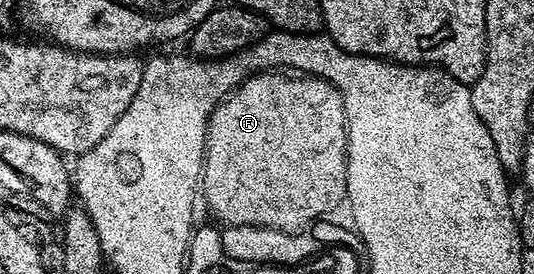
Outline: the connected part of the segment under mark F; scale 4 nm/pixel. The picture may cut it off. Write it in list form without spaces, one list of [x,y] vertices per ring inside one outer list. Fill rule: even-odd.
[[[279,70],[257,72],[248,80],[244,80],[227,99],[222,100],[212,110],[211,119],[207,122],[207,149],[203,155],[201,196],[202,199],[203,196],[207,199],[212,217],[216,221],[224,219],[240,223],[251,221],[254,224],[280,225],[282,231],[292,229],[300,233],[318,220],[315,204],[319,204],[319,200],[323,200],[323,208],[327,208],[327,204],[335,204],[335,200],[343,204],[339,196],[345,200],[347,198],[347,115],[343,109],[343,96],[338,88],[334,88],[328,80],[321,80],[317,76],[284,74]],[[315,180],[335,180],[335,184],[339,184],[339,192],[327,192],[327,188],[323,188],[323,192],[315,192]]]

